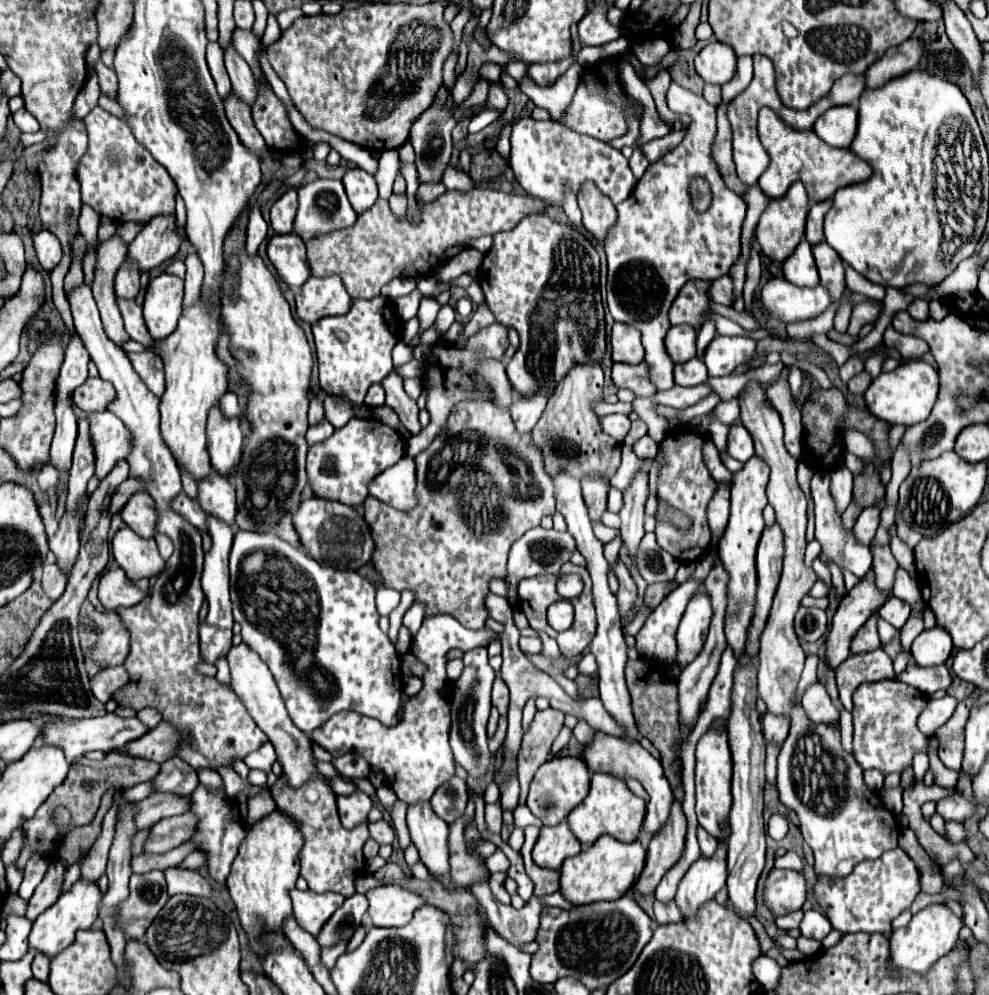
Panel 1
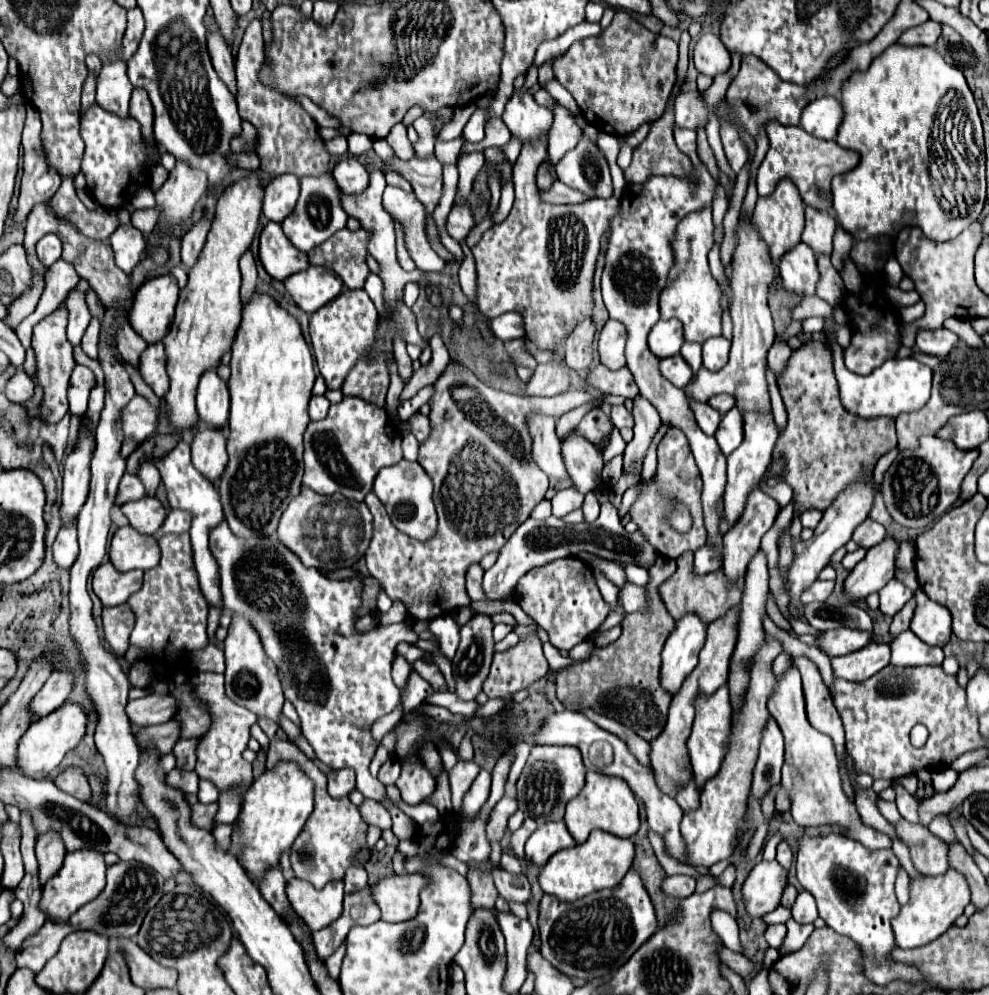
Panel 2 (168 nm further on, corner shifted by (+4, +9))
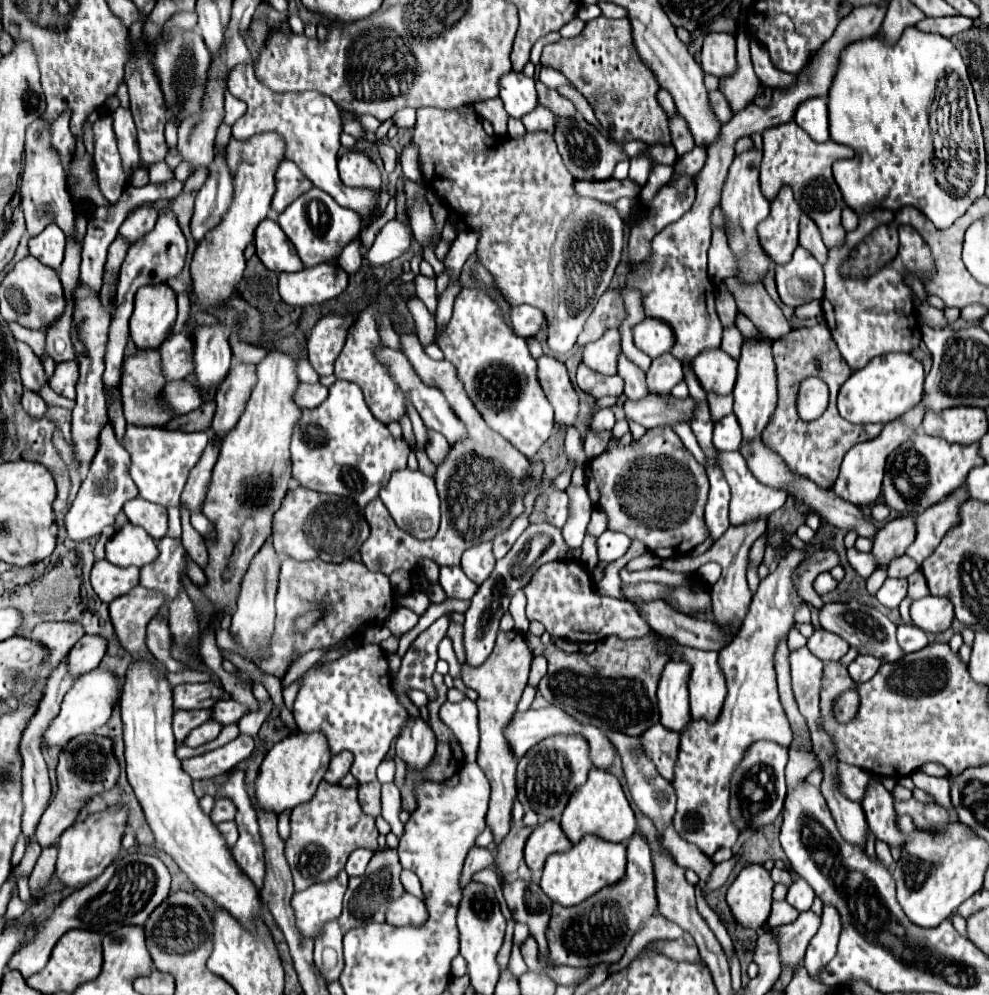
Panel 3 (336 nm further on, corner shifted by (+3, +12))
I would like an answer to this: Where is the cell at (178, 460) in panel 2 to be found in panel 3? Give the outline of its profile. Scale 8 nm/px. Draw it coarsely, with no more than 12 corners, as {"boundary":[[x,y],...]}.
{"boundary":[[126,427],[140,497],[178,505],[206,433]]}

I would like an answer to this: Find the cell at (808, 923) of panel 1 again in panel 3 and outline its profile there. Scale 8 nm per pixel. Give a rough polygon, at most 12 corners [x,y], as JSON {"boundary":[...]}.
{"boundary":[[796,879],[786,901],[798,911],[808,911],[814,891],[804,879]]}

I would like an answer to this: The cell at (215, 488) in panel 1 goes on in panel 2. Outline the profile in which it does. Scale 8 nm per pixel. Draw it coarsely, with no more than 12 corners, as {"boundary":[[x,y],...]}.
{"boundary":[[199,430],[195,468],[217,482],[227,464],[225,430]]}

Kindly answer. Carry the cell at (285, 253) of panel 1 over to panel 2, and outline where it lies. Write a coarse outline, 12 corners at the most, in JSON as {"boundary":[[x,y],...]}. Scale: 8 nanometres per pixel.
{"boundary":[[279,224],[261,230],[259,260],[267,274],[285,280],[307,270],[307,254],[285,238]]}

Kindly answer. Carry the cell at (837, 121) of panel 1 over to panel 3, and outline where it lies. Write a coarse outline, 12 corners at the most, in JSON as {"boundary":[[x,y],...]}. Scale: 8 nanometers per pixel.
{"boundary":[[806,99],[794,121],[818,143],[830,139],[828,99]]}

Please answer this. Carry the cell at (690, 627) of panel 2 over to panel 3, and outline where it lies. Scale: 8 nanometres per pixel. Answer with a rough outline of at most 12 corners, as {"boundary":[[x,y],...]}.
{"boundary":[[666,663],[658,683],[660,723],[686,727],[690,665]]}

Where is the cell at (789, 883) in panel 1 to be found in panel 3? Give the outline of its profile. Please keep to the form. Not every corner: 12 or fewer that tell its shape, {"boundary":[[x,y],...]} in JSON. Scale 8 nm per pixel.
{"boundary":[[764,865],[744,867],[726,893],[736,921],[760,929],[774,881]]}

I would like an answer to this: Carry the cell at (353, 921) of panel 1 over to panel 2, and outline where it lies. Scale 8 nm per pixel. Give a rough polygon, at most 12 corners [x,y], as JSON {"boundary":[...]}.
{"boundary":[[351,866],[345,872],[345,892],[367,886],[363,866]]}

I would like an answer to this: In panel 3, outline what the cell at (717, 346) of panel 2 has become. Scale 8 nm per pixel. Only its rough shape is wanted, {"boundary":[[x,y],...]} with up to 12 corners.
{"boundary":[[718,349],[692,359],[710,393],[730,395],[736,361]]}

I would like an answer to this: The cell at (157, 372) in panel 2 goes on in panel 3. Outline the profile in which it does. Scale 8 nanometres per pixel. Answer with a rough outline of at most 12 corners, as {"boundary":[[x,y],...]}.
{"boundary":[[170,335],[160,345],[166,381],[186,379],[194,371],[192,343]]}

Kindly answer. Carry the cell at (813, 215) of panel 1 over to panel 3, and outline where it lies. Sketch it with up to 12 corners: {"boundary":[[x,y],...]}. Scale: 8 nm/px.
{"boundary":[[806,213],[800,217],[800,245],[822,265],[828,249],[820,229]]}

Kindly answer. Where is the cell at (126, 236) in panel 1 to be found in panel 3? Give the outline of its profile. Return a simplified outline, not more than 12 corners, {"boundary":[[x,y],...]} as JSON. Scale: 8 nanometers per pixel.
{"boundary":[[164,161],[150,167],[150,183],[174,179]]}

